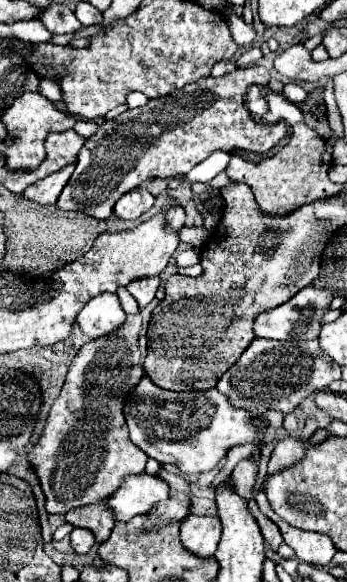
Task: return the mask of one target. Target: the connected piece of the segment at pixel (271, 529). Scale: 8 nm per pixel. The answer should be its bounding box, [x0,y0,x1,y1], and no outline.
[249,498,283,550]

